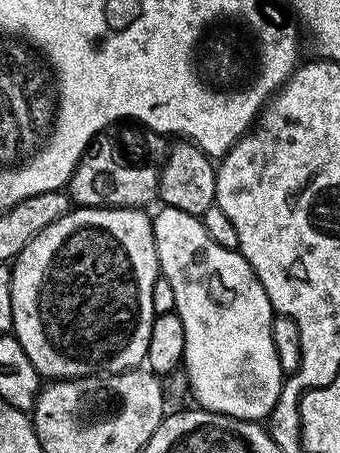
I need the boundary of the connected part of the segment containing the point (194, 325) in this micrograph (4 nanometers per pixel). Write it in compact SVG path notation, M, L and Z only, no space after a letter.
M167 206L160 209L152 217L154 248L161 276L171 282L172 293L175 294L174 311L184 329L182 367L186 369L188 383L197 398L195 404L206 411L261 422L274 411L284 382L284 372L271 335L276 313L264 285L260 284L240 251L226 250L208 236L199 216Z

